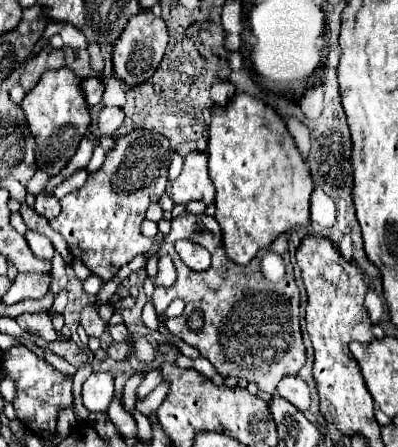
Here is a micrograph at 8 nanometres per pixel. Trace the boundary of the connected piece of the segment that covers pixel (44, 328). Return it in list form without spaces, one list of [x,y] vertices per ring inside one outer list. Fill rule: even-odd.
[[[23,313],[17,317],[17,323],[21,329],[25,329],[31,335],[39,335],[45,341],[55,341],[57,331],[53,327],[49,313]]]

